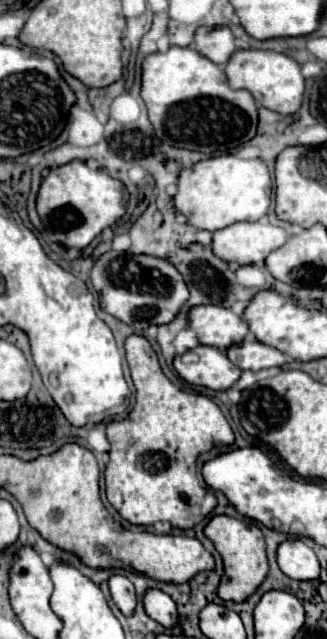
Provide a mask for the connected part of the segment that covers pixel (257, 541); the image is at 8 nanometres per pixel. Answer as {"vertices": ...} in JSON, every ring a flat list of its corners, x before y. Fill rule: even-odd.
{"vertices":[[214,516,210,524,204,528,204,534,216,546,216,550,224,560,224,576,220,580,218,596,222,600,244,602,248,596,252,596,258,590,270,568,266,558,266,542,260,528,256,524,242,522,230,516]]}

